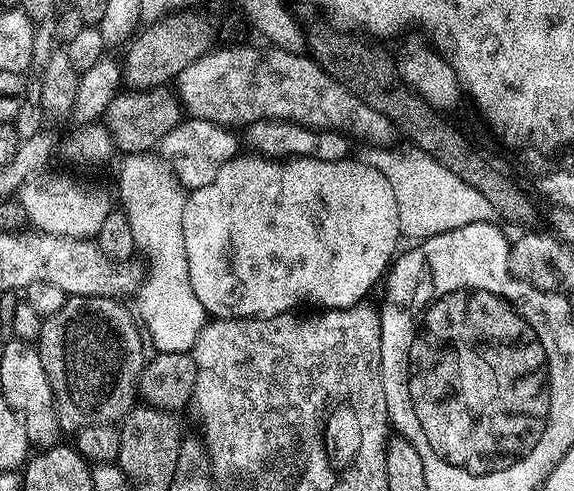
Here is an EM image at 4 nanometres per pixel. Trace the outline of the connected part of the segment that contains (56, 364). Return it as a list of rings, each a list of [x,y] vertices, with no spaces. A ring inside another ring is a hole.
[[[67,296],[64,306],[60,306],[56,314],[43,319],[36,347],[40,362],[44,362],[44,374],[48,374],[52,386],[63,433],[73,434],[84,426],[97,424],[117,425],[135,407],[138,380],[144,367],[144,336],[136,323],[135,313],[131,309],[129,312],[122,302],[113,296]]]

